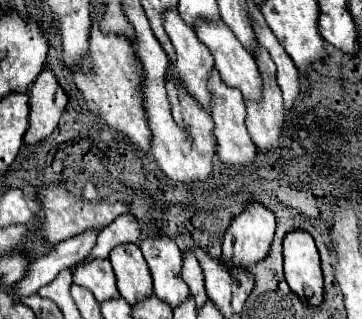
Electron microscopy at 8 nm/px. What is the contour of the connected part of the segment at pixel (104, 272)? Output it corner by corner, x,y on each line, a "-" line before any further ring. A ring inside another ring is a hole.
95,260
93,264
79,264
73,272
73,282
91,290
97,302
119,298
109,260

